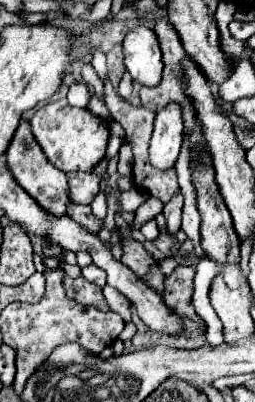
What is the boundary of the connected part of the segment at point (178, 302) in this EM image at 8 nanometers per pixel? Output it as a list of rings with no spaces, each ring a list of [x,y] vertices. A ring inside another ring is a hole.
[[[178,267],[174,269],[172,275],[166,277],[166,305],[170,309],[176,309],[178,313],[184,313],[192,321],[204,325],[204,321],[196,315],[194,305],[192,305],[192,291],[194,291],[194,269],[192,267]]]

